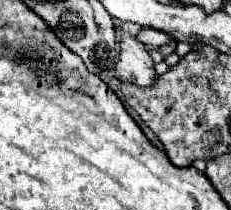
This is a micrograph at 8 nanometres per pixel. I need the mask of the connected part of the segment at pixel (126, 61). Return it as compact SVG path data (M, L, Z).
M123 34L121 40L121 52L119 52L119 62L115 66L115 76L121 82L131 82L143 88L153 86L157 80L155 64L149 52L145 50L145 46L141 46L141 42L137 42L129 34Z

